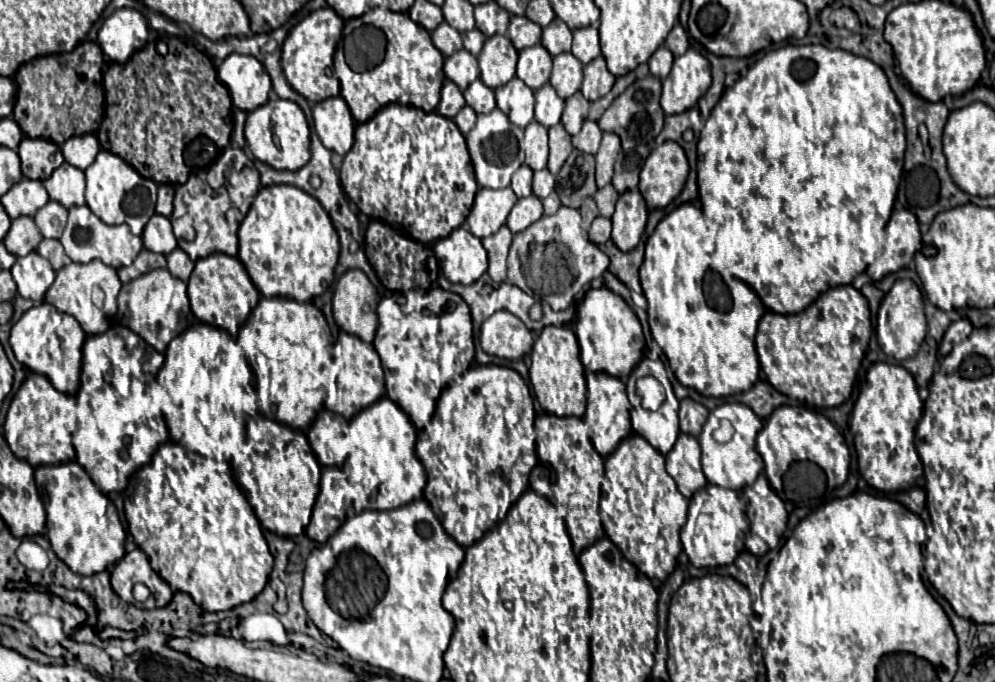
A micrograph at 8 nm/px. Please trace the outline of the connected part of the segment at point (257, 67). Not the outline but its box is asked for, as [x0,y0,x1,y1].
[218,54,270,112]

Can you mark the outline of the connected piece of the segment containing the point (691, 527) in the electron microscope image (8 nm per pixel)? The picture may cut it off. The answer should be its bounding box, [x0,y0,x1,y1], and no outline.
[680,484,748,568]

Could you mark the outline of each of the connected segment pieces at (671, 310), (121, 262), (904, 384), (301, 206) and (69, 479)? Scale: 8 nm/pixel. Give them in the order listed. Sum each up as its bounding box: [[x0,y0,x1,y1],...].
[[640,204,766,398],[60,206,142,270],[850,362,924,492],[238,184,338,302],[34,462,127,576]]

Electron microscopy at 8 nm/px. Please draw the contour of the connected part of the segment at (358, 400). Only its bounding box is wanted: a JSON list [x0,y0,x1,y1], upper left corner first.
[324,332,384,418]

